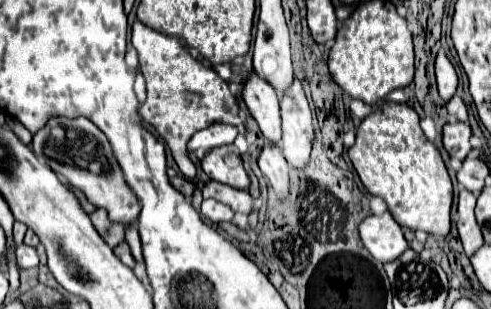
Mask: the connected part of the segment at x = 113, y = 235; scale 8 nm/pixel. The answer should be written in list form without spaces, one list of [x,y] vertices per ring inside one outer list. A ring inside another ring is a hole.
[[[97,209],[97,211],[93,211],[89,217],[91,217],[93,227],[95,227],[97,233],[103,237],[103,241],[109,243],[109,247],[119,245],[119,241],[125,239],[125,229],[119,227],[119,223],[111,223],[111,221],[107,219],[107,211]]]

